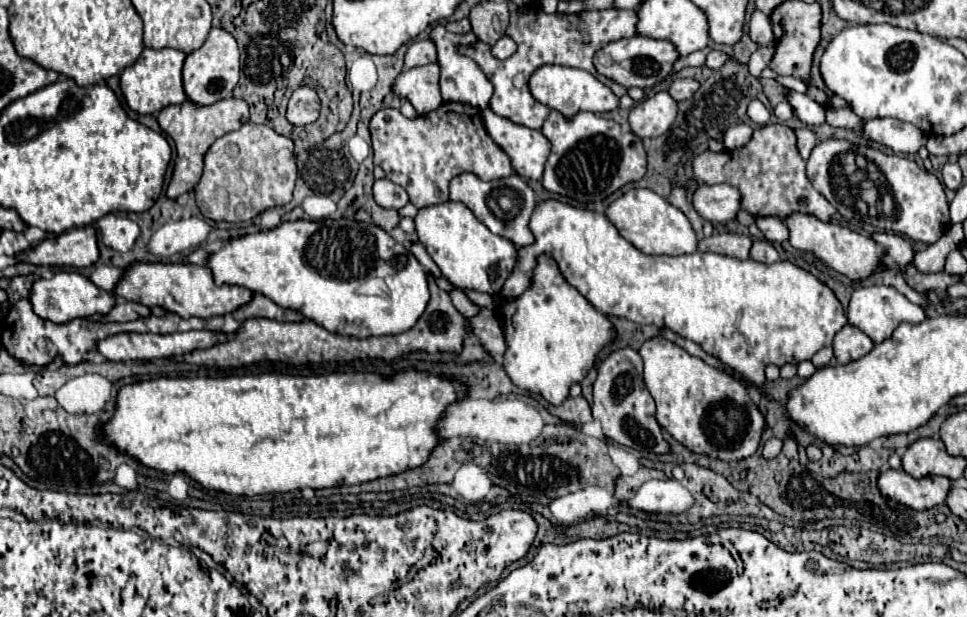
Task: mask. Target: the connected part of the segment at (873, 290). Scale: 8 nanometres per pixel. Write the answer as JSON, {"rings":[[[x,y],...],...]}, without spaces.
{"rings":[[[871,285],[871,287],[857,287],[853,291],[853,297],[847,307],[847,317],[849,323],[861,329],[865,335],[869,335],[875,343],[881,343],[891,337],[893,329],[901,321],[907,323],[921,323],[925,319],[925,309],[921,305],[911,303],[905,295],[901,295],[895,287],[885,287],[885,285]]]}

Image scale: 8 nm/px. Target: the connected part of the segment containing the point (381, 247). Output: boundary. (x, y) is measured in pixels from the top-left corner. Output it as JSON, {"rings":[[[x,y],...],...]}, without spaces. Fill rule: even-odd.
{"rings":[[[323,219],[323,221],[285,221],[271,231],[259,231],[253,235],[243,235],[225,243],[217,253],[207,259],[217,285],[241,285],[255,293],[261,293],[285,309],[295,309],[307,319],[319,323],[331,333],[351,335],[351,337],[373,337],[373,335],[397,335],[411,329],[425,305],[429,303],[427,273],[421,263],[397,243],[385,229],[373,223],[359,223],[353,219]],[[369,277],[383,277],[389,287],[387,297],[361,295],[359,285]]]}

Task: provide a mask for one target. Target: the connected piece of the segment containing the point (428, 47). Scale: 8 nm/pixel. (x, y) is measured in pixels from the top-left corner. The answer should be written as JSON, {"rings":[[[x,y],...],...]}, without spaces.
{"rings":[[[431,39],[415,41],[409,45],[409,49],[405,53],[405,69],[435,63],[435,59],[437,59],[437,51],[435,51],[435,45]]]}

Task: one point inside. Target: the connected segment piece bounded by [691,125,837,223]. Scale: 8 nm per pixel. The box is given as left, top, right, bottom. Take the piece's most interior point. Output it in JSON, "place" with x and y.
{"place":[771,174]}

